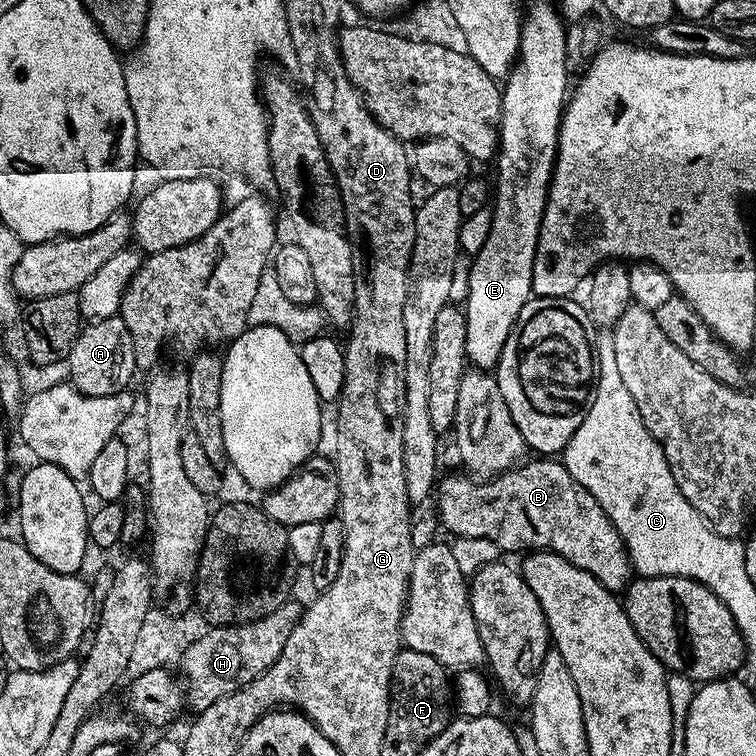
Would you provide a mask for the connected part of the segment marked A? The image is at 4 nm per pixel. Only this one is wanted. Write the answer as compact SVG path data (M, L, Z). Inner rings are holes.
M114 315L96 323L87 323L77 336L66 361L69 383L76 391L88 397L109 397L125 391L136 374L133 339L120 316Z

